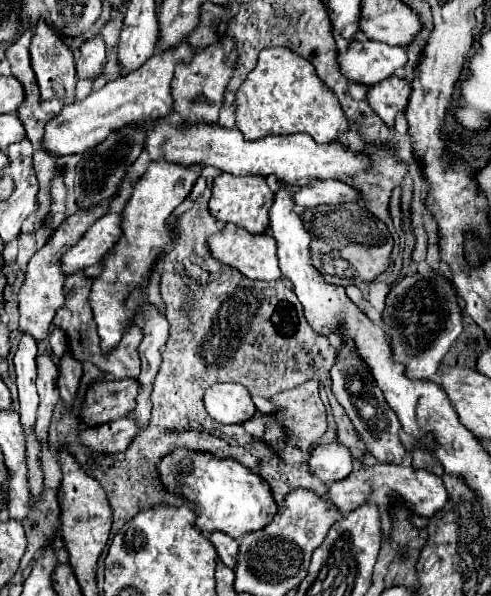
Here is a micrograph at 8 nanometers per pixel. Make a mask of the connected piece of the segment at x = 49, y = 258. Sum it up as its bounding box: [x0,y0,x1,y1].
[17,198,113,342]

